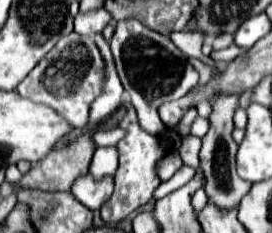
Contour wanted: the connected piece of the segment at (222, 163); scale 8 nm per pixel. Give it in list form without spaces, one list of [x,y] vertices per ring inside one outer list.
[[[218,94],[212,100],[212,114],[210,114],[210,130],[206,132],[206,136],[202,138],[202,148],[200,148],[200,168],[206,176],[206,184],[204,190],[208,194],[208,200],[214,202],[216,206],[232,208],[236,204],[240,204],[242,196],[250,190],[250,182],[242,180],[236,174],[236,150],[238,144],[232,138],[232,130],[234,130],[234,110],[238,108],[238,96],[236,94]]]

